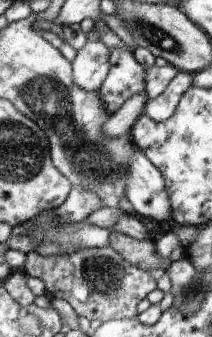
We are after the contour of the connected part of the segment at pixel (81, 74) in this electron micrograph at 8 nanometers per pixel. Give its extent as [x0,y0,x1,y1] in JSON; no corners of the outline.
[72,39,109,92]

